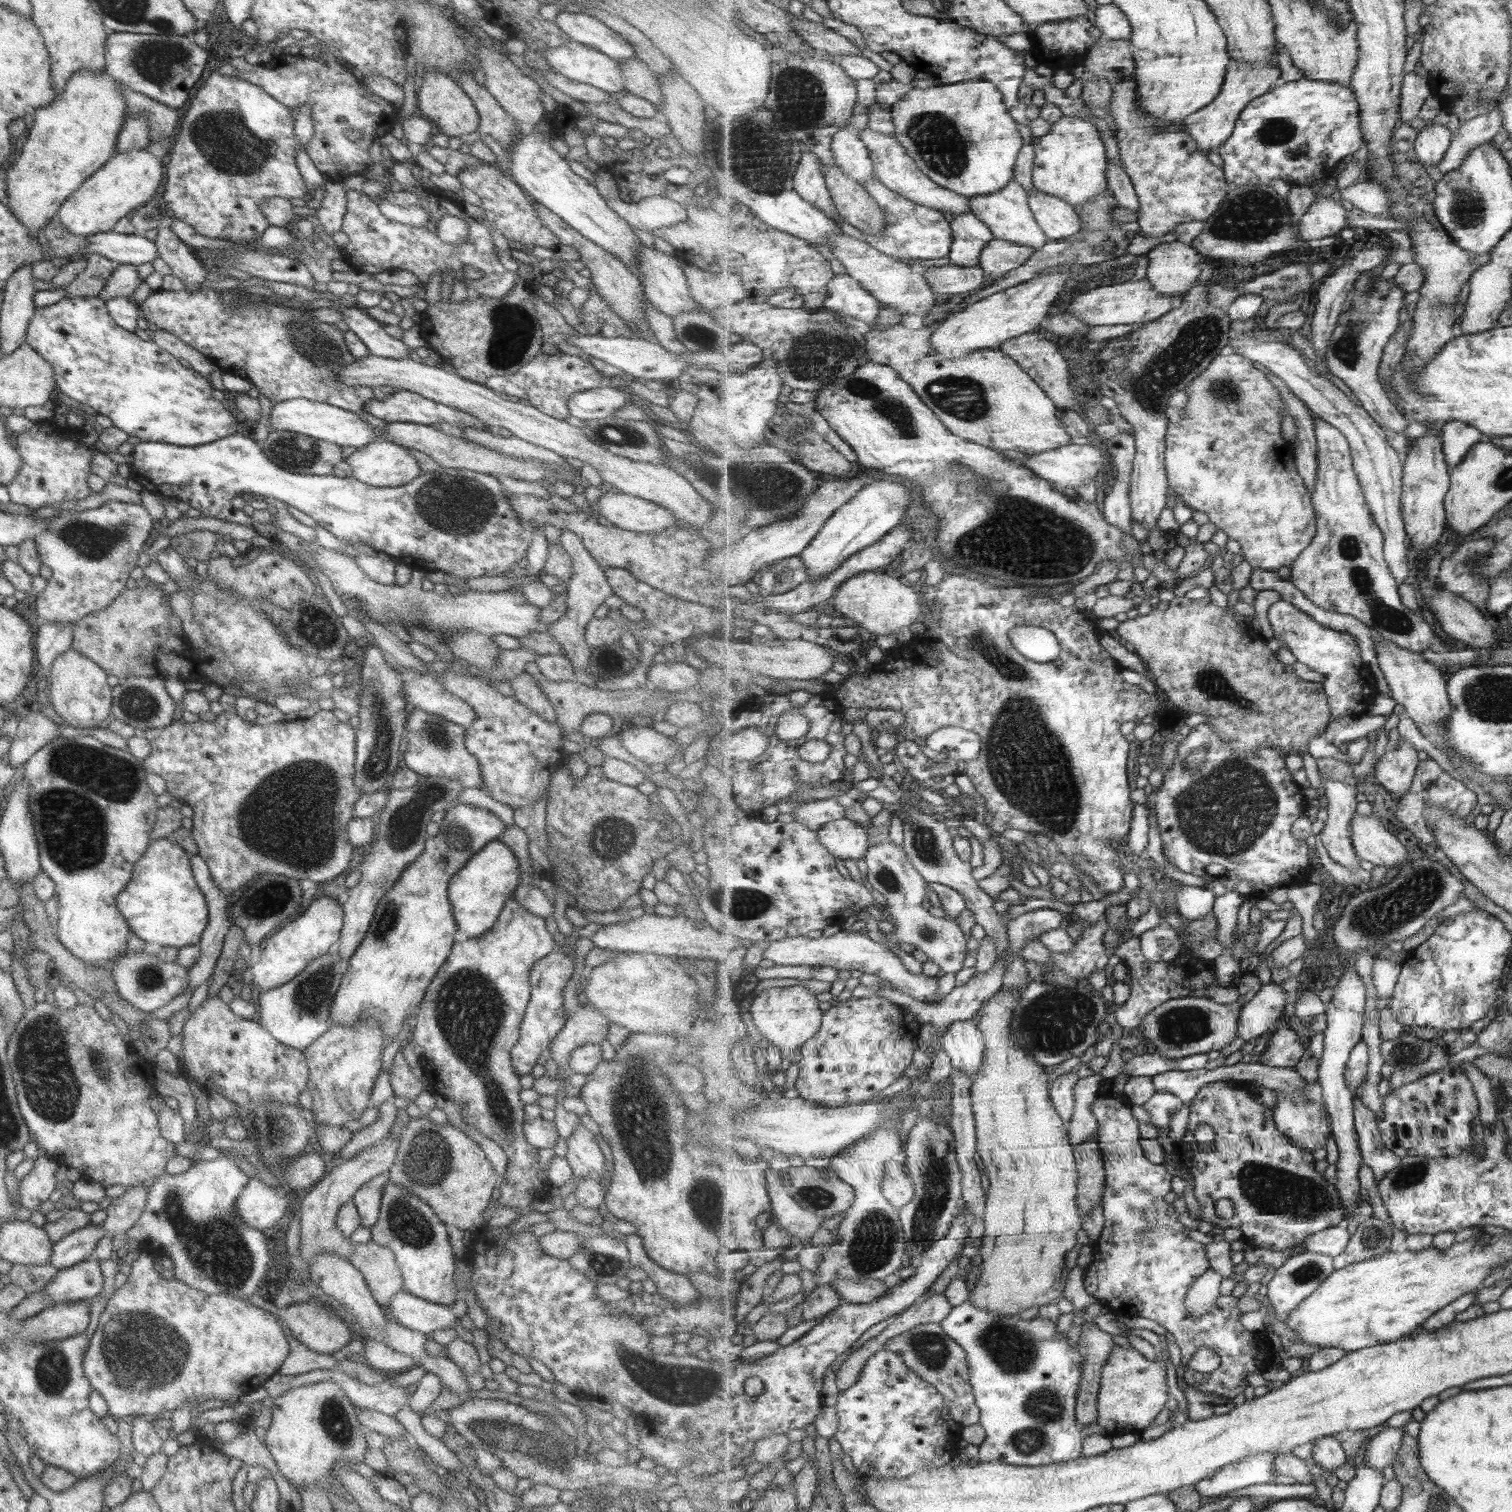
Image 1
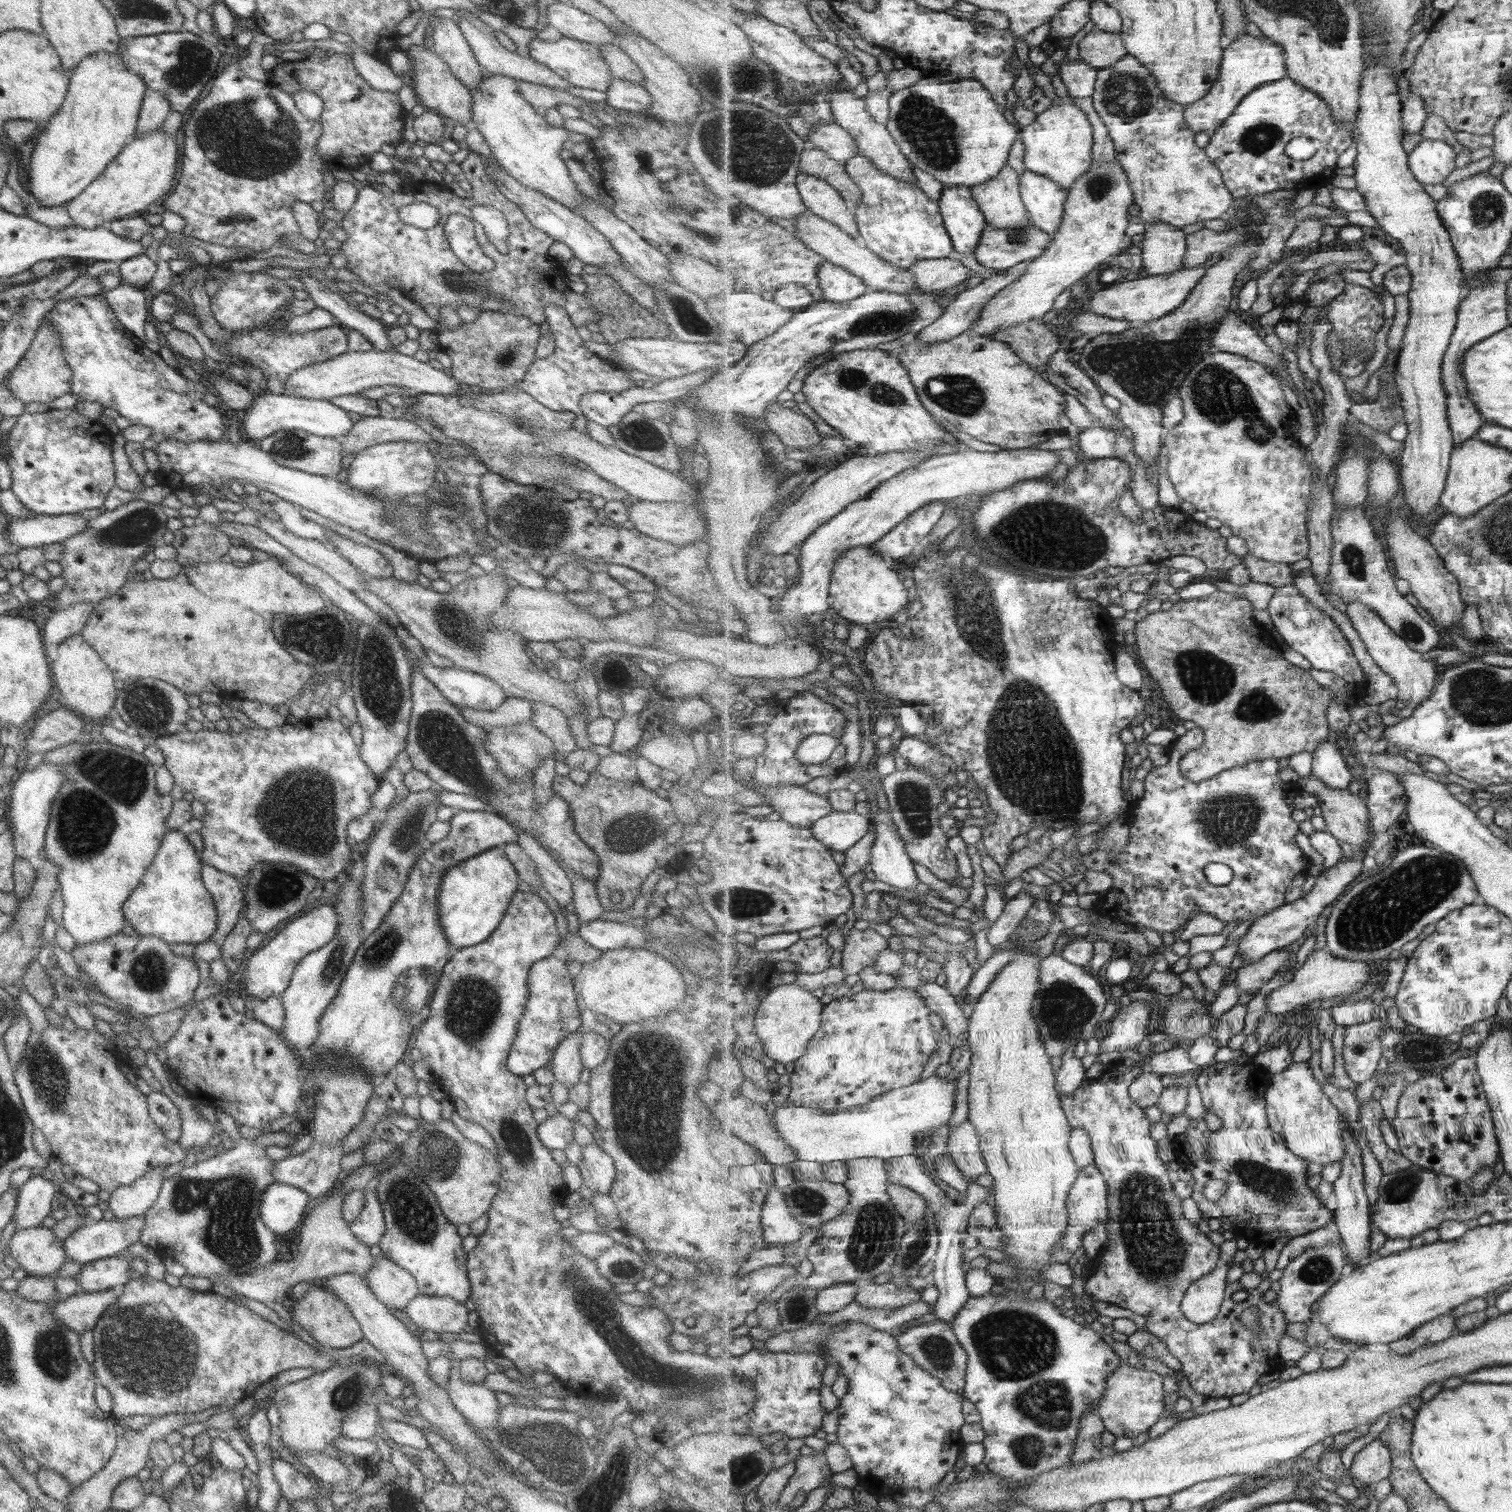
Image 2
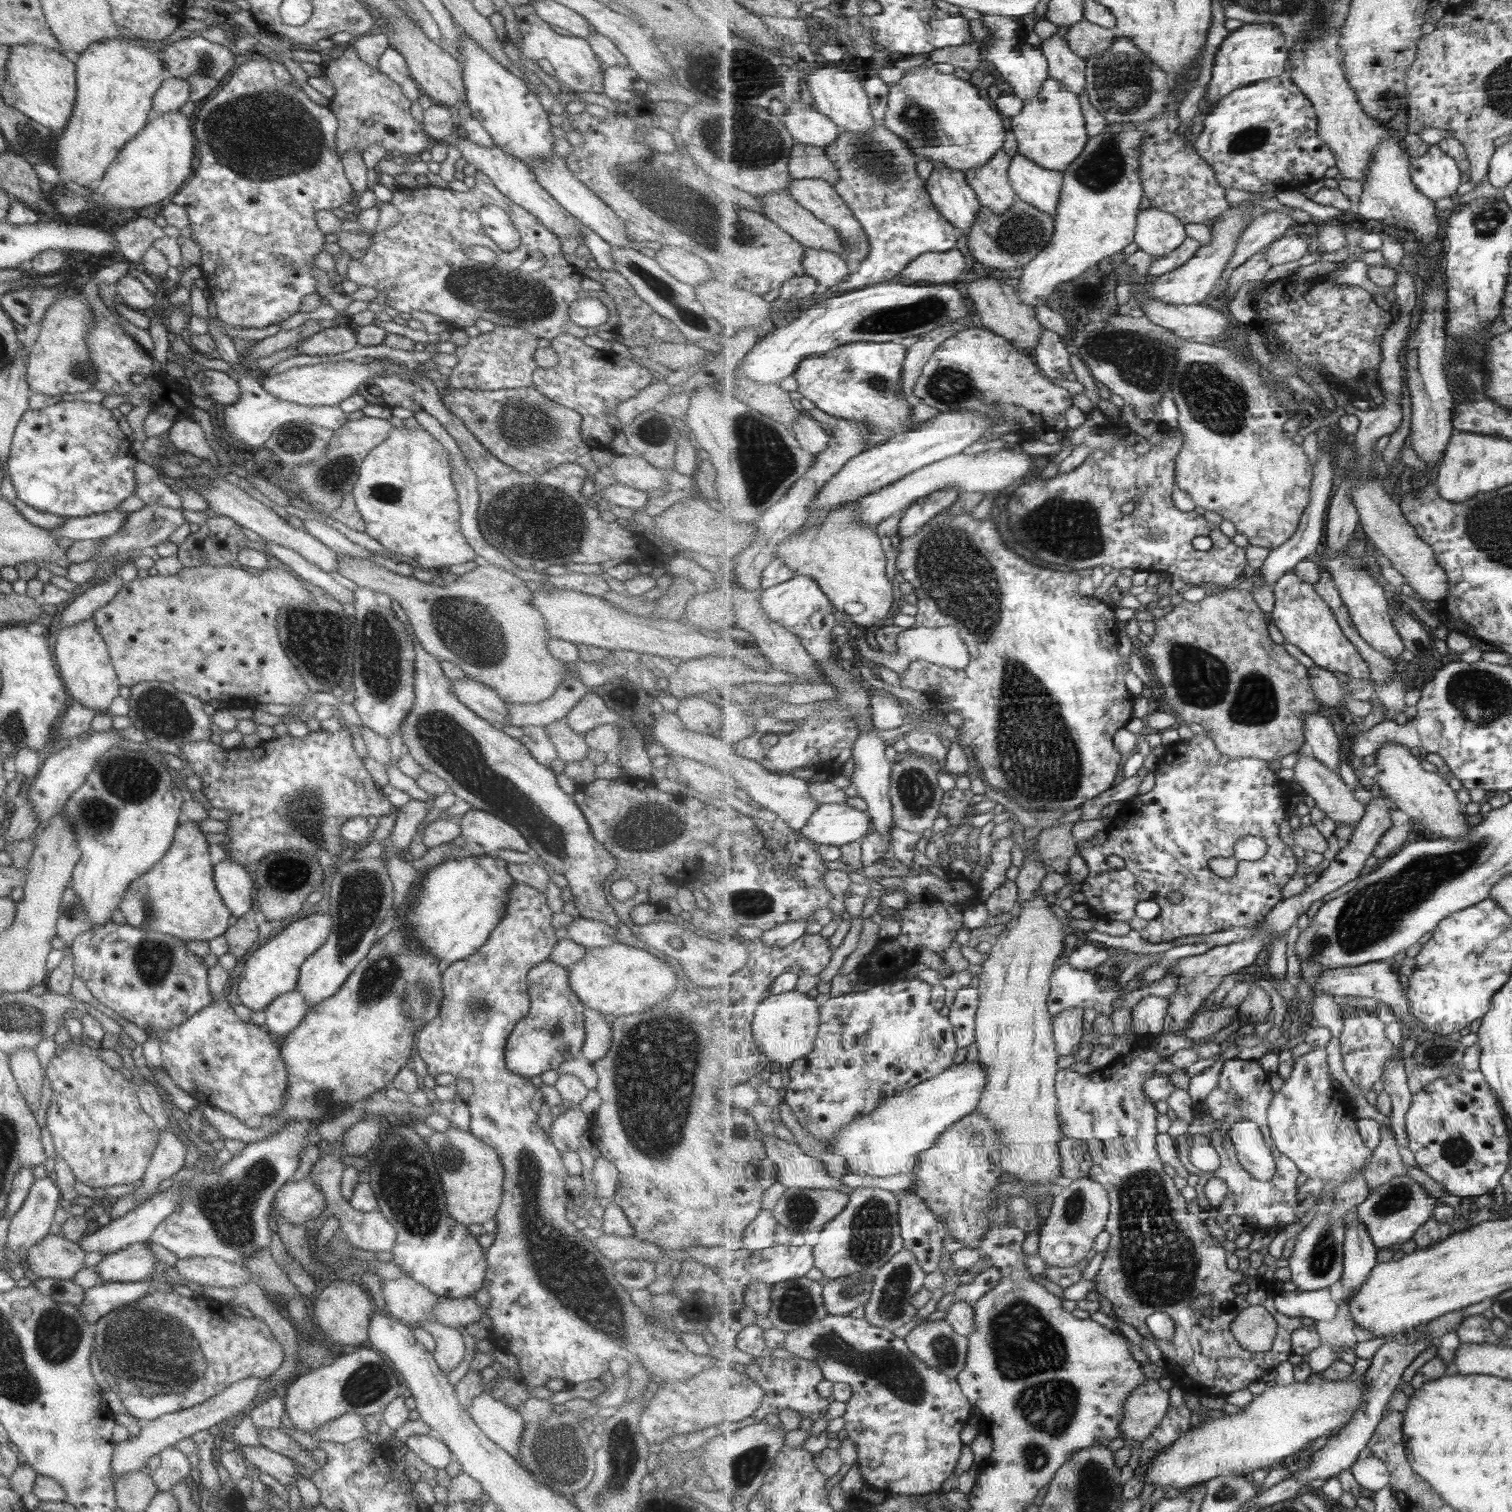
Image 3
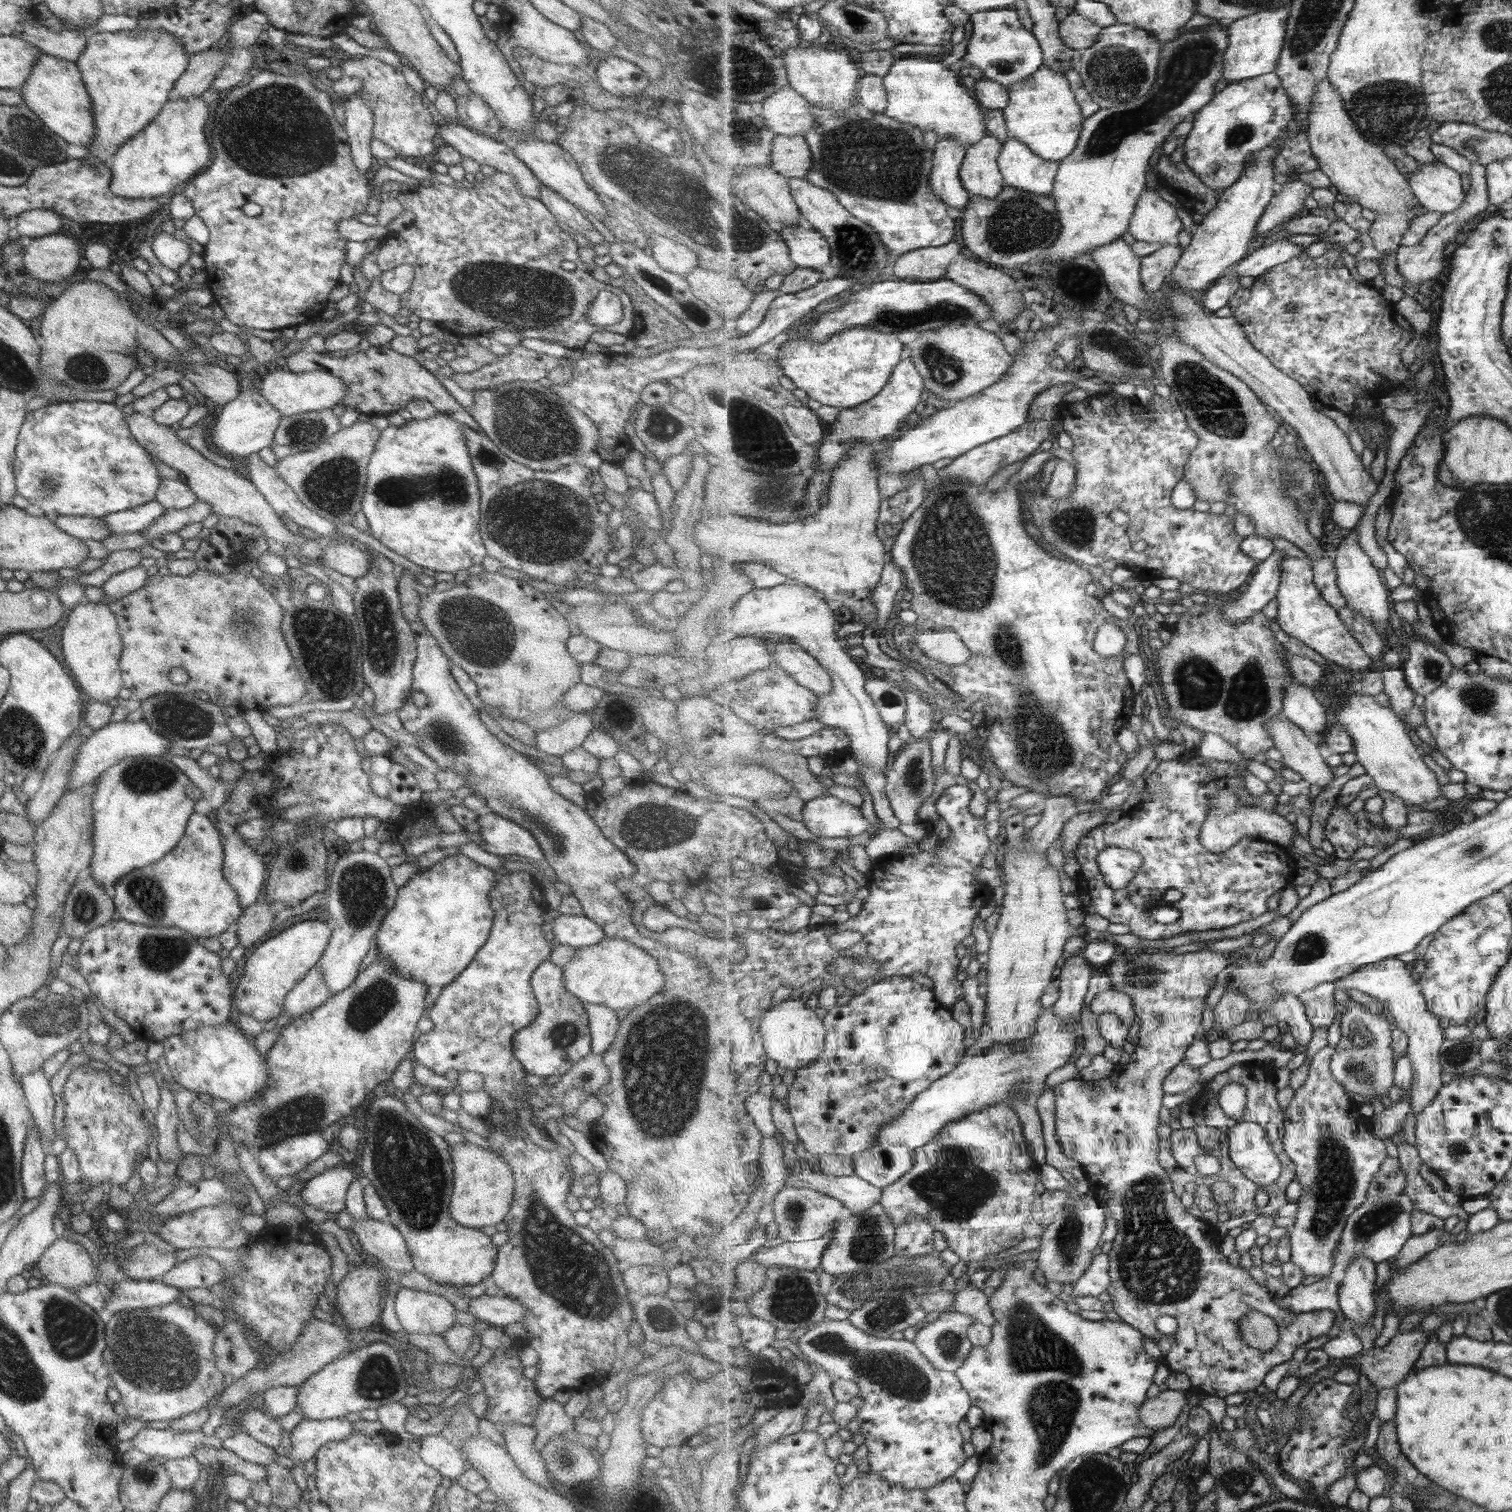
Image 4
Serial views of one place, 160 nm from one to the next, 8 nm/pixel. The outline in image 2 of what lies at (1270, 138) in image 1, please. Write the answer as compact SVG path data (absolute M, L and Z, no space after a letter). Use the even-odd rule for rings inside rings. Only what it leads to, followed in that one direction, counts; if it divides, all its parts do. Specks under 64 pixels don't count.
M1287 76L1283 80L1264 84L1250 92L1239 103L1235 112L1227 117L1227 120L1211 134L1209 144L1204 148L1205 152L1222 169L1222 175L1235 198L1243 198L1250 195L1261 195L1277 191L1302 191L1303 189L1317 189L1327 186L1332 182L1337 172L1337 160L1339 156L1349 150L1356 143L1355 129L1348 128L1340 122L1336 122L1327 102L1309 88L1297 84L1295 80ZM1300 136L1317 138L1321 142L1319 152L1309 160L1295 160L1286 153L1286 146Z

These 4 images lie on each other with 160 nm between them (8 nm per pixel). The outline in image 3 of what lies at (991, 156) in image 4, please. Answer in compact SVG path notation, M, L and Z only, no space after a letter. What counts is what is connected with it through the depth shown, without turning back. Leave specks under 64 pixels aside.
M1005 148L999 149L987 164L966 172L967 182L978 193L982 206L996 213L1008 211L1018 198L1008 173L1011 159Z

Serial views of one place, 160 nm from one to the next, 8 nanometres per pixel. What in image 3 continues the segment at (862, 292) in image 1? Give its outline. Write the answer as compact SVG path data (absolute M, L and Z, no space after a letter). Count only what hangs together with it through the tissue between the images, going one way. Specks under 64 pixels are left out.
M806 248L805 258L803 258L803 267L806 274L815 278L821 286L827 289L837 284L845 284L849 274L847 260L841 255L831 252L831 250L815 250L815 248Z

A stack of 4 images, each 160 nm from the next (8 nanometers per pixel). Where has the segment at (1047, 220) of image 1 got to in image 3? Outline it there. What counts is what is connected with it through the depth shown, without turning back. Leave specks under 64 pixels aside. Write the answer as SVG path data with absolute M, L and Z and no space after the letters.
M1019 152L1011 159L1008 173L1019 199L1056 215L1064 181L1063 171L1045 168Z

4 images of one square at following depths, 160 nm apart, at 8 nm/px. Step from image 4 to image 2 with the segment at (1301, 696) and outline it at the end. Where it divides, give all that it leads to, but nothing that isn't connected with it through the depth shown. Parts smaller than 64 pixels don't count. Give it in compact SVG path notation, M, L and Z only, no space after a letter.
M1334 740L1323 742L1312 754L1314 766L1312 775L1323 780L1329 788L1335 790L1349 790L1355 776L1351 774L1341 750L1334 744Z

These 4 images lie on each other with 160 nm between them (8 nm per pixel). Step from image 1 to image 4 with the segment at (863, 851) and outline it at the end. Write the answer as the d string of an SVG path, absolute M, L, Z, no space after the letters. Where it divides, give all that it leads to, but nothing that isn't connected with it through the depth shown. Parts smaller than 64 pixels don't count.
M830 795L806 802L802 814L804 824L815 836L850 839L872 831L860 808Z

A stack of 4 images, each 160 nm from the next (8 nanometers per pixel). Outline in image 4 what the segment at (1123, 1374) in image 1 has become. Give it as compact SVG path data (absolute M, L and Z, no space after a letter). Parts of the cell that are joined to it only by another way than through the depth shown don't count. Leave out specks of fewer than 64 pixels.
M1167 1389L1161 1391L1156 1397L1147 1399L1139 1409L1142 1421L1155 1430L1173 1426L1181 1412L1187 1409L1187 1396L1180 1390Z

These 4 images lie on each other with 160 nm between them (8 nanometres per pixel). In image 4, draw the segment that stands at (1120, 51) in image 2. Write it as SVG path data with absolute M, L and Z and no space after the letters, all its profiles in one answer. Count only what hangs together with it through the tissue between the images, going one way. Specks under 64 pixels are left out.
M1069 13L1061 22L1059 33L1061 39L1071 48L1084 51L1091 48L1103 32L1101 25L1095 24L1095 21L1089 20L1086 16L1075 13Z

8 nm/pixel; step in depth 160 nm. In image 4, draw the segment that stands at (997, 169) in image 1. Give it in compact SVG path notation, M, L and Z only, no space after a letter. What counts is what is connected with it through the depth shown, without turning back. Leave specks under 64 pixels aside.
M931 56L897 57L890 73L884 76L884 85L888 90L889 104L885 114L904 123L911 123L925 131L933 130L939 137L961 141L966 148L977 144L988 132L983 117L985 110L971 91L967 90L959 78L961 74L955 67L943 66L943 62Z

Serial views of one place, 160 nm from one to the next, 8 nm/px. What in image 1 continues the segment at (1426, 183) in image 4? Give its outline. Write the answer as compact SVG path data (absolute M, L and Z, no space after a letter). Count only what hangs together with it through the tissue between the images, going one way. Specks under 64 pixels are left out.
M1432 123L1419 129L1415 141L1416 155L1424 167L1439 166L1452 145L1451 130L1447 126Z

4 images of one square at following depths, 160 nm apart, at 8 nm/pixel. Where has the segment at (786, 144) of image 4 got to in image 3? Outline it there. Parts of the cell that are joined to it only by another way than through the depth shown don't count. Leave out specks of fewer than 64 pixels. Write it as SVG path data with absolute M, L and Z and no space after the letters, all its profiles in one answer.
M796 141L788 164L793 179L821 179L837 184L840 179L837 165L828 159L825 149Z

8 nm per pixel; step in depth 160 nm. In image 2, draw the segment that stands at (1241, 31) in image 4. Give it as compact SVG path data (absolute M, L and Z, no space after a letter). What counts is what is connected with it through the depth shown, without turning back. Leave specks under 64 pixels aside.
M1245 33L1235 43L1231 43L1225 50L1219 71L1219 80L1210 88L1206 97L1191 103L1186 107L1184 116L1188 127L1195 132L1206 132L1211 135L1231 116L1239 106L1243 97L1264 84L1274 83L1288 76L1286 67L1286 52L1266 38L1257 38Z

